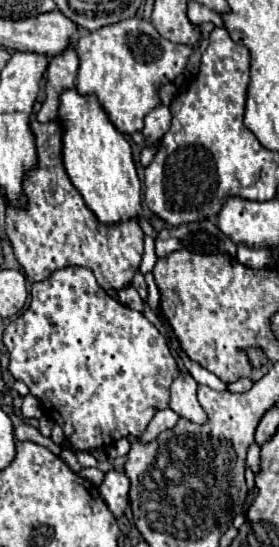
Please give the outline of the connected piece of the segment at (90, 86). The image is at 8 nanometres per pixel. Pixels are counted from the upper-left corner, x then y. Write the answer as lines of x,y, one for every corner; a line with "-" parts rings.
134,16
102,26
100,30
80,38
76,52
80,58
76,90
80,94
94,94
106,110
110,122
122,134
132,134
142,130
144,116
160,104
160,86
174,82
184,72
192,48
162,38
152,22

